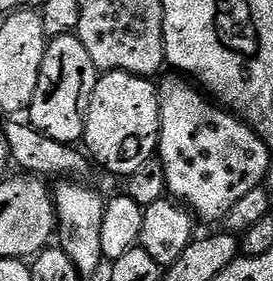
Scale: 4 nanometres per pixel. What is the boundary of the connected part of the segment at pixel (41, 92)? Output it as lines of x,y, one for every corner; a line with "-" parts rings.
75,34
59,35
51,40
38,73
38,89
34,89
32,104
26,112
27,122
54,141
79,144
84,138
84,122
97,78
96,65

